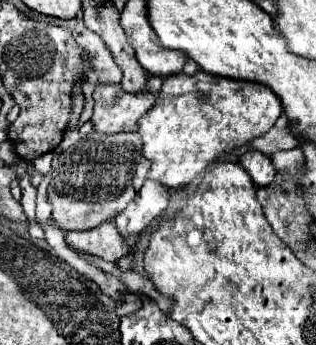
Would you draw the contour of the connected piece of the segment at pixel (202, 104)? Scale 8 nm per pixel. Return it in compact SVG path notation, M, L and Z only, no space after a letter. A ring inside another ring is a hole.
M201 70L195 76L187 76L183 72L173 74L165 80L155 106L143 116L143 122L139 120L137 132L141 134L141 140L143 140L141 154L151 162L151 170L147 178L171 190L185 188L195 180L197 174L201 174L207 168L207 164L233 152L235 148L249 144L253 138L263 136L277 122L281 112L283 112L281 102L267 86L219 78L219 76L205 74Z

